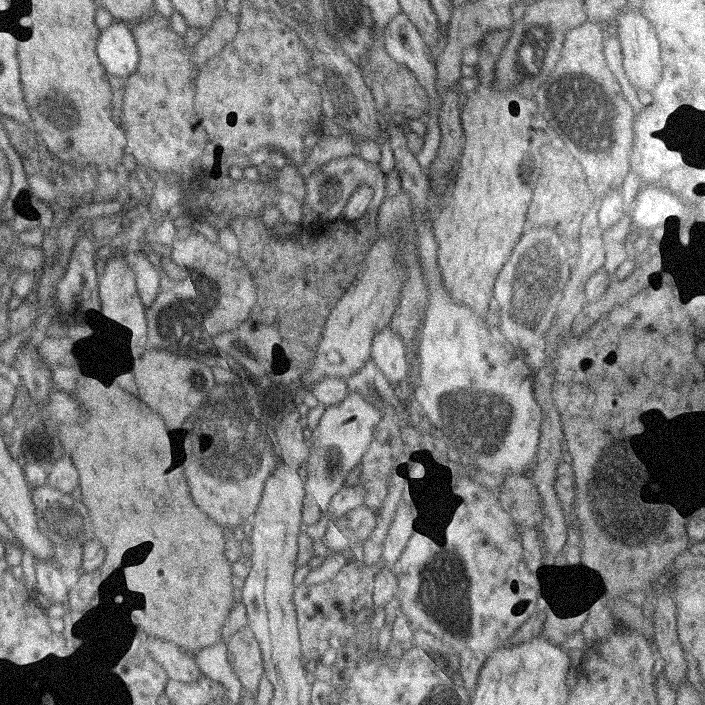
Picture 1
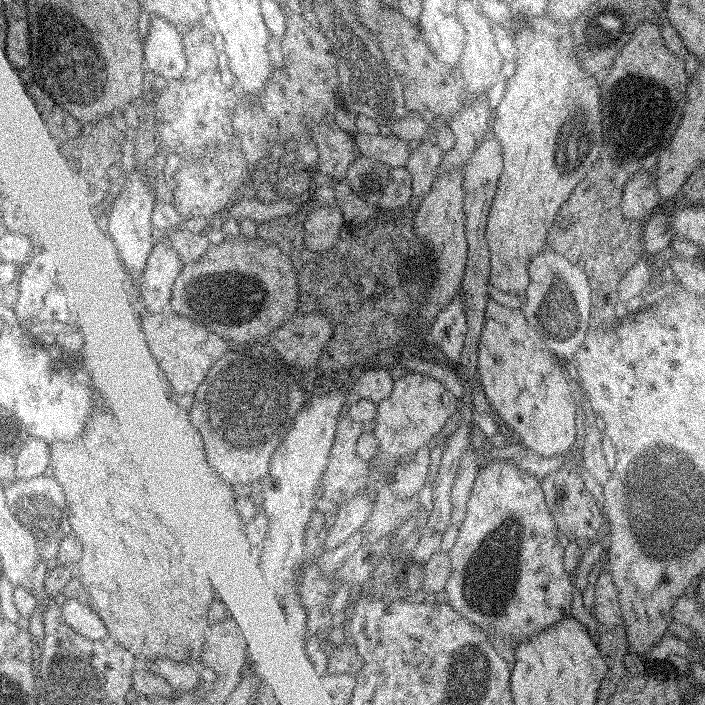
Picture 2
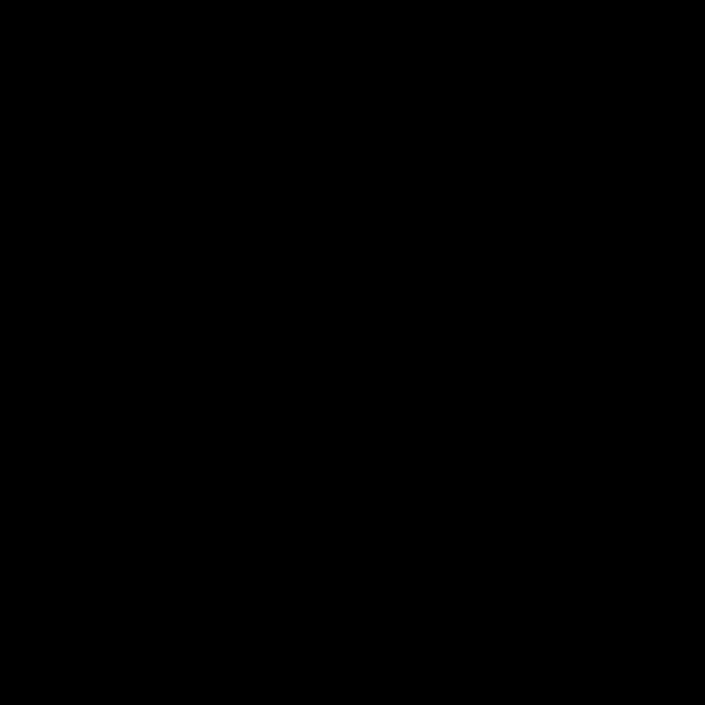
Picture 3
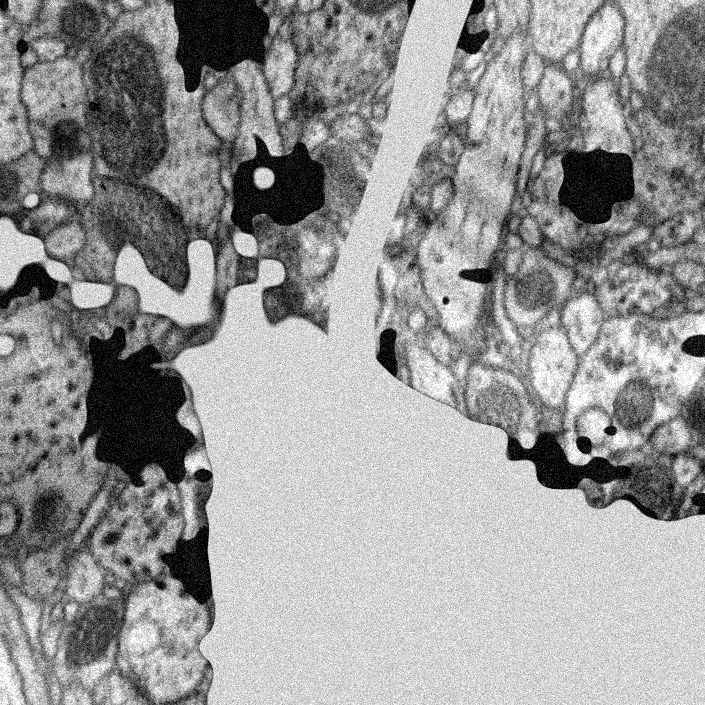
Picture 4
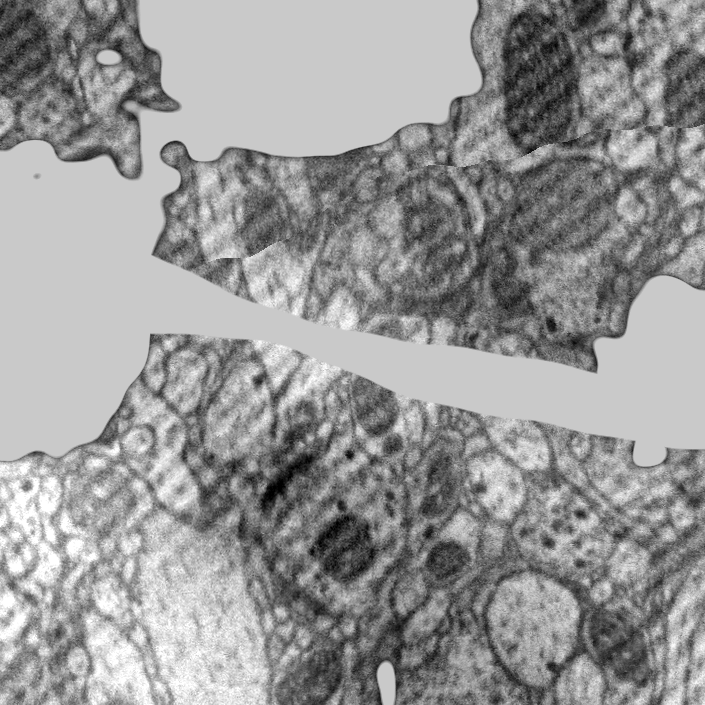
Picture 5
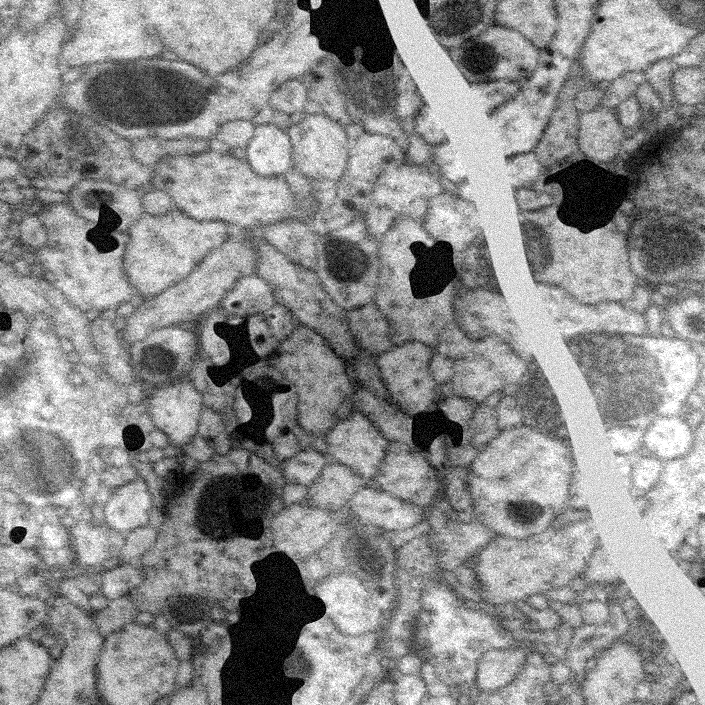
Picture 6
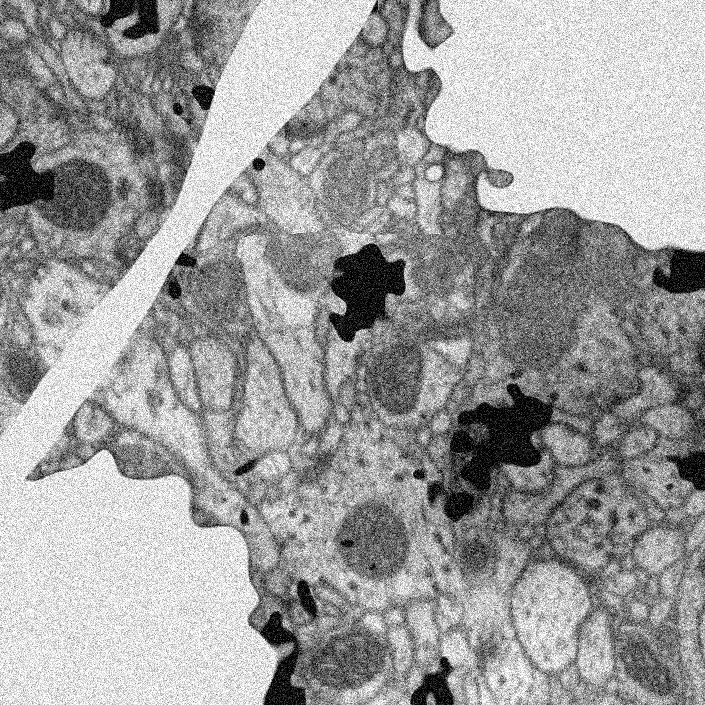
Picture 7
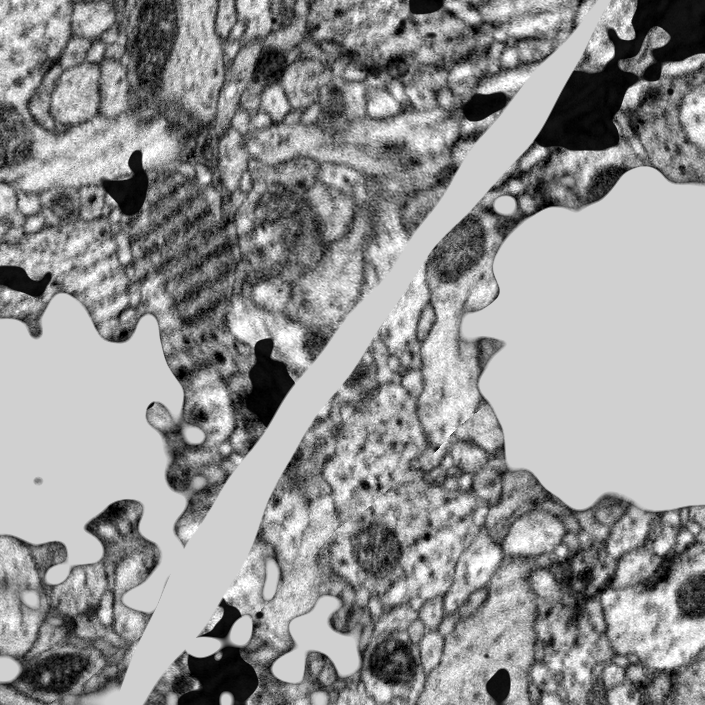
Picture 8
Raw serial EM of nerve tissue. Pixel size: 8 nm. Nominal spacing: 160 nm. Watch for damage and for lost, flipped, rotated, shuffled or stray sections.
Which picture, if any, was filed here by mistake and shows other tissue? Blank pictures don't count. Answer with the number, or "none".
6

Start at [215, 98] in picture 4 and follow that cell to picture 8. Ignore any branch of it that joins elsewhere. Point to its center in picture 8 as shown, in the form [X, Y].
[232, 161]

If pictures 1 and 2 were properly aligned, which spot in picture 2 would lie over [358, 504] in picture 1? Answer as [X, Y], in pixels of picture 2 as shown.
[413, 499]

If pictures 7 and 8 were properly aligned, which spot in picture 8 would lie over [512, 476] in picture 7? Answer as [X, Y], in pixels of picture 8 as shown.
[226, 446]

